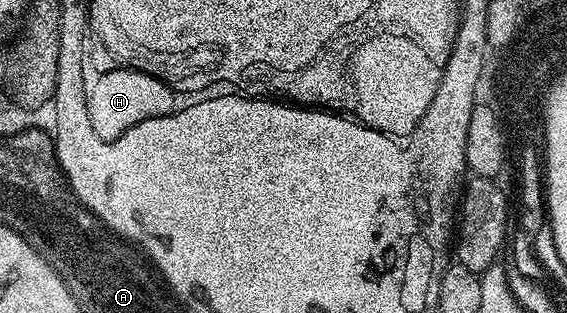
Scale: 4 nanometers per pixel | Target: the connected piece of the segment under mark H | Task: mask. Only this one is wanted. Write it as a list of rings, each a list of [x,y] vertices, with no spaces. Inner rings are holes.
[[[116,69],[90,76],[85,82],[87,111],[91,127],[101,141],[113,141],[123,131],[143,123],[143,119],[155,119],[174,112],[173,97],[175,90],[159,78],[138,69]]]

